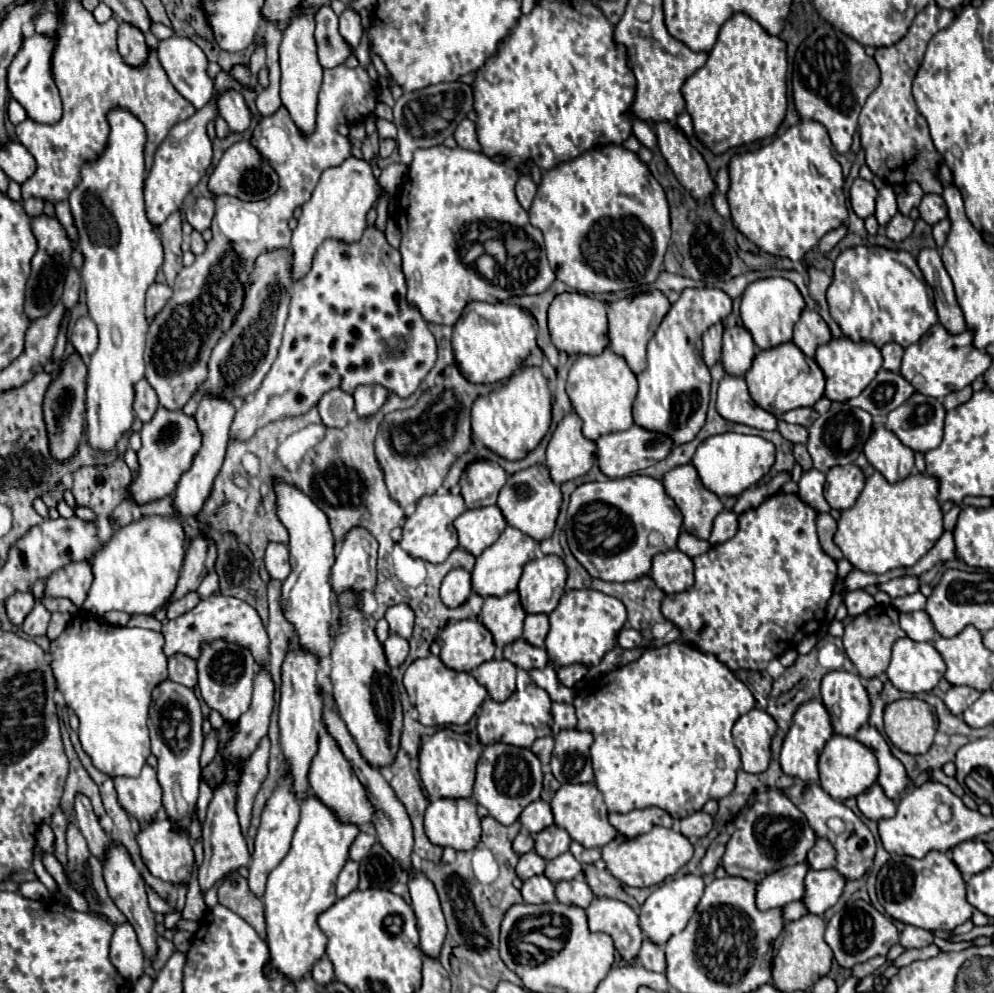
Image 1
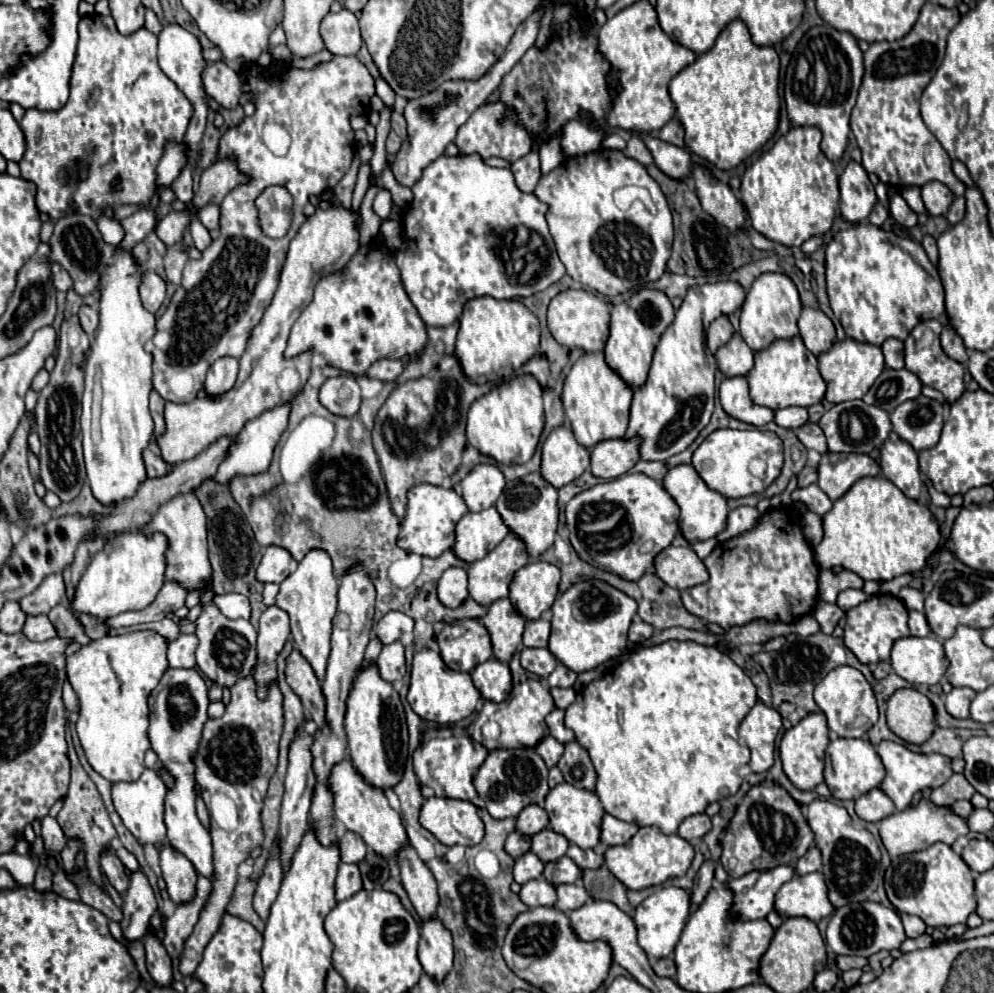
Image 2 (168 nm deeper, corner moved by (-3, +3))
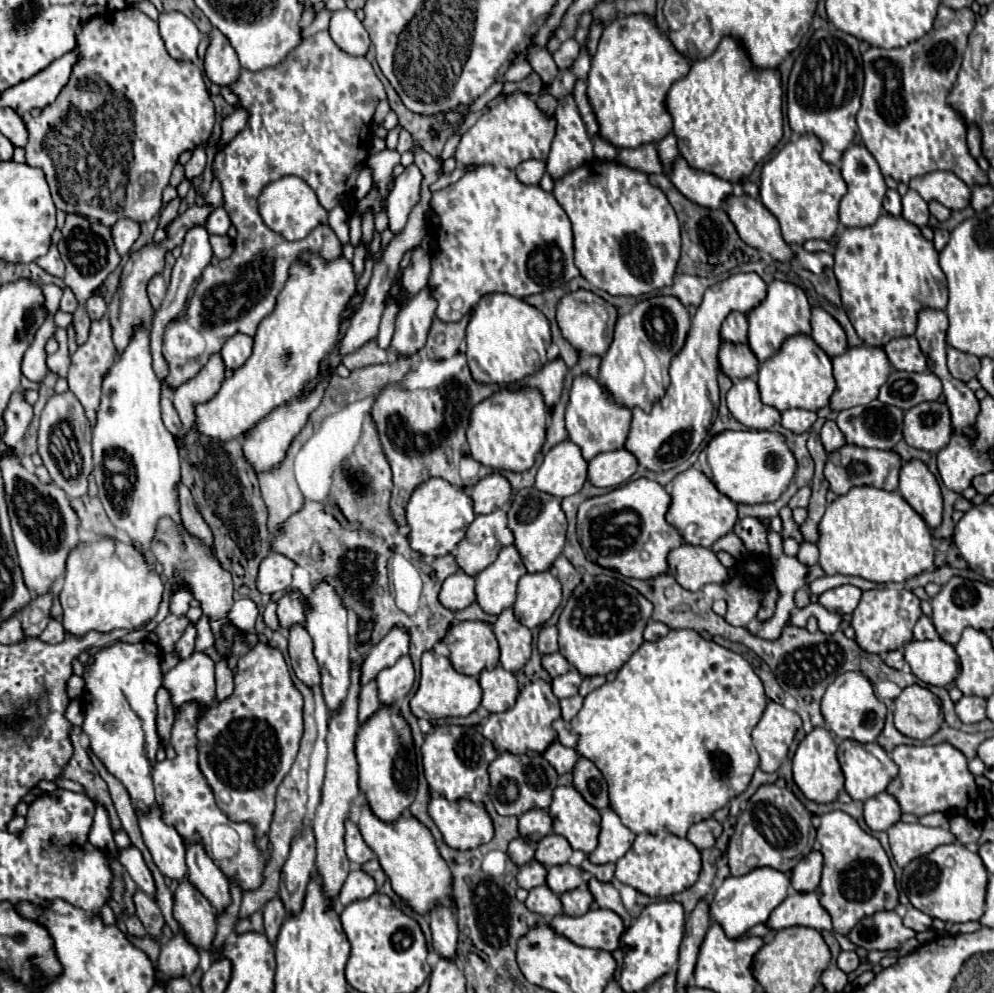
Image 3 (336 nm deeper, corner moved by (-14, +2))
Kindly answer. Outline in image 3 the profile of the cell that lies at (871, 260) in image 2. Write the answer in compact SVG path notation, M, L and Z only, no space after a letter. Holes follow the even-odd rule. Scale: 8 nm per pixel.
M880 213L874 225L844 229L838 237L838 247L834 249L834 273L842 293L842 305L850 317L856 333L864 339L868 347L884 347L886 341L894 337L914 335L918 311L926 307L944 309L946 307L946 275L938 265L938 251L932 241L926 241L916 225L906 221L902 215L894 217L890 213Z

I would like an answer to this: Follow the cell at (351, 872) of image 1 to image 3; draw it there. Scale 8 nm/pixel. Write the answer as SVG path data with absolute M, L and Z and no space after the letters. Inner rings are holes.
M354 869L354 871L348 875L348 879L346 879L346 883L344 883L342 891L340 891L338 901L340 901L342 905L350 905L352 901L368 899L374 891L376 891L374 879L372 879L370 875L366 875L364 871Z

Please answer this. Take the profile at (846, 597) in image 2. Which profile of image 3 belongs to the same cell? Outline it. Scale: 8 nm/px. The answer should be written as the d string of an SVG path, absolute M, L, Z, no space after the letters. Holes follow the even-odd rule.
M840 585L834 589L824 591L822 595L818 595L818 603L822 607L826 607L830 613L838 613L838 615L848 615L856 609L858 601L862 597L862 591L854 585Z

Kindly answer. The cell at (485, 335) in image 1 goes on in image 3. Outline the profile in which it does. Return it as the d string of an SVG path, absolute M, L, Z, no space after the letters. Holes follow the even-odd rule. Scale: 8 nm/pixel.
M492 293L482 297L474 307L466 329L466 343L468 343L466 359L474 381L476 383L514 383L536 373L546 363L544 339L550 339L550 323L542 311L506 293ZM526 351L536 351L540 357L538 359L540 363L528 365L524 359Z

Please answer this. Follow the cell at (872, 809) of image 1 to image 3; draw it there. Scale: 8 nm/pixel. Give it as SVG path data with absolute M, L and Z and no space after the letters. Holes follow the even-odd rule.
M878 793L864 801L864 821L872 831L886 831L900 821L900 809L890 793Z

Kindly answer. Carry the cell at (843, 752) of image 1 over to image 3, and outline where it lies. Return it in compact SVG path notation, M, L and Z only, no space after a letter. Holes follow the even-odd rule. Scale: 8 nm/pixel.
M844 741L840 743L838 759L846 777L846 791L858 801L882 793L898 775L898 765L894 765L878 743L860 745L856 741Z

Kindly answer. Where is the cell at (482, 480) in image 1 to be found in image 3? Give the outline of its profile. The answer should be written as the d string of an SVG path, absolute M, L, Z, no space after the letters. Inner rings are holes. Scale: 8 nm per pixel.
M492 473L484 479L480 479L472 491L470 497L474 501L474 513L492 513L502 509L510 497L512 497L512 489L506 477L502 477L500 473Z

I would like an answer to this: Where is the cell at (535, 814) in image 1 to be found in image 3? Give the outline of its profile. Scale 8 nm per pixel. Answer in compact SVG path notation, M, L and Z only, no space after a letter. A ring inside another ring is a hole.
M530 809L518 817L518 833L526 841L538 843L542 837L552 833L550 815L542 809Z

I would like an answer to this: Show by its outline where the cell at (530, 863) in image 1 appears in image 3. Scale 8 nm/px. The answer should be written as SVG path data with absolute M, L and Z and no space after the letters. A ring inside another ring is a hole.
M530 861L530 863L526 863L526 865L520 867L520 871L516 875L516 881L518 881L518 885L522 889L530 891L530 889L546 883L546 873L548 871L546 871L544 865L540 865L538 861Z

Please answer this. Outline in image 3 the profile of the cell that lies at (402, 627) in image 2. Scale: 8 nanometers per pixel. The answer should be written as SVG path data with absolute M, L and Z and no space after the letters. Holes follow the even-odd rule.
M392 629L364 657L362 667L360 667L360 685L366 685L366 683L374 681L376 675L382 669L392 667L398 661L398 657L406 655L408 653L408 643L410 643L410 637L408 637L406 629Z

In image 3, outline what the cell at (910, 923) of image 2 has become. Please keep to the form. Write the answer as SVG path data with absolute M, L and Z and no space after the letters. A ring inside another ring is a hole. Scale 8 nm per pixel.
M910 907L908 913L906 913L906 917L904 917L904 925L910 927L910 929L914 929L916 933L918 931L928 931L930 925L932 925L932 917L926 915L926 913L922 913L922 911L918 911L918 909L914 909L914 907Z

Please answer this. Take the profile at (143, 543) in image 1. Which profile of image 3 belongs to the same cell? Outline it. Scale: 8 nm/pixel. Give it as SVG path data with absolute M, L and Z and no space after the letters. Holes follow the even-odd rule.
M100 537L96 543L78 545L66 561L64 587L58 595L64 609L62 623L64 623L64 629L76 639L86 637L90 631L112 633L114 629L144 627L150 619L156 617L162 593L164 593L164 585L156 563L154 563L154 569L150 569L150 565L146 565L146 557L142 557L142 553L134 549L134 545L118 541L114 537Z

